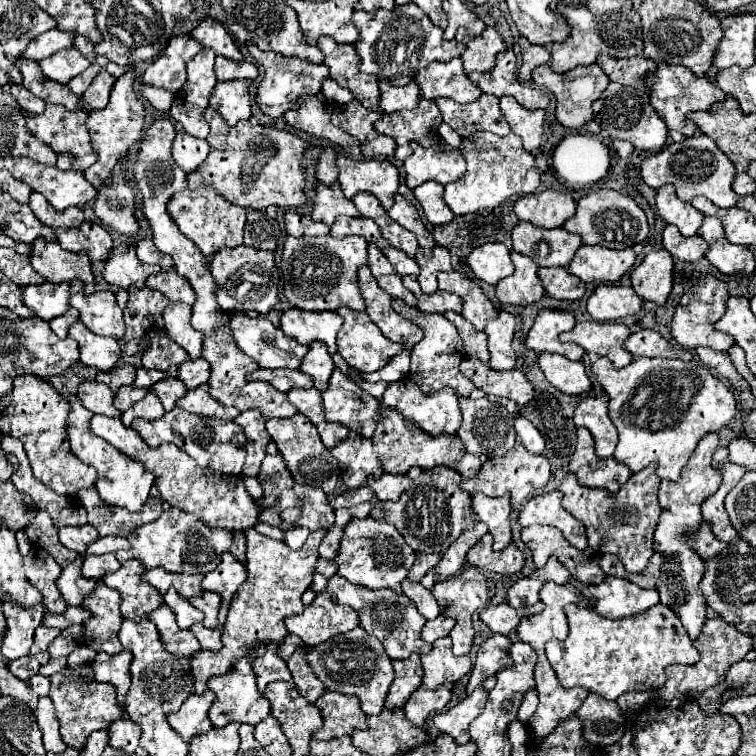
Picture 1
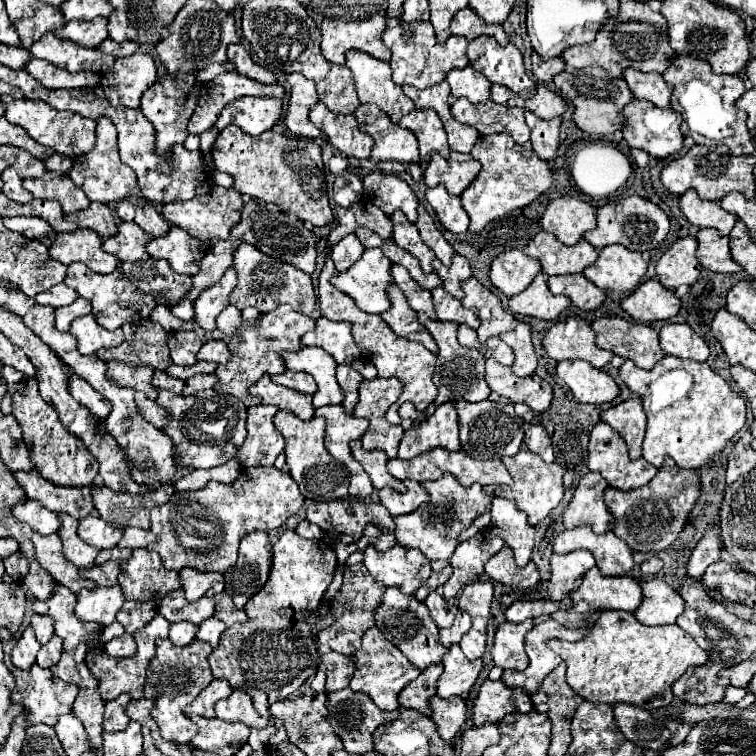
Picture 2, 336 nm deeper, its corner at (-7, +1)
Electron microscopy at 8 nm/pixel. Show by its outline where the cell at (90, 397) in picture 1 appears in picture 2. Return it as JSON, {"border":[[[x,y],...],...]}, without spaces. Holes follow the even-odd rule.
{"border":[[[137,392],[135,394],[135,402],[139,406],[139,412],[141,416],[151,422],[155,428],[165,428],[167,422],[169,422],[169,416],[167,416],[167,410],[165,408],[159,408],[159,404],[155,404],[155,400],[149,400],[145,392]]]}

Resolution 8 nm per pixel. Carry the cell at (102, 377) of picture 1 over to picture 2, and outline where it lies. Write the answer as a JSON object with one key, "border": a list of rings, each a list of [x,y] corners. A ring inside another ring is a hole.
{"border":[[[143,318],[135,324],[125,324],[125,342],[109,348],[109,350],[99,350],[97,356],[101,360],[119,360],[129,366],[135,364],[151,364],[153,368],[165,370],[171,366],[169,358],[169,348],[167,348],[167,332],[159,322],[153,322],[149,318]]]}

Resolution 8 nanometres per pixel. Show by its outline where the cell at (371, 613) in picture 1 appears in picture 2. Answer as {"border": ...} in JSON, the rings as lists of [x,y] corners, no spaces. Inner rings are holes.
{"border":[[[387,588],[383,602],[375,610],[375,626],[419,670],[425,670],[431,664],[439,664],[443,654],[447,652],[447,648],[443,644],[439,644],[439,630],[437,630],[435,622],[431,620],[427,606],[423,602],[419,602],[415,596],[403,594],[399,588]]]}

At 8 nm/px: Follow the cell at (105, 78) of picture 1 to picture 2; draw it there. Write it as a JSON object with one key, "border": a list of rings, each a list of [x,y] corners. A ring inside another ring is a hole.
{"border":[[[135,52],[117,58],[111,72],[101,76],[101,88],[113,106],[139,108],[143,92],[157,80],[157,68],[151,54]]]}

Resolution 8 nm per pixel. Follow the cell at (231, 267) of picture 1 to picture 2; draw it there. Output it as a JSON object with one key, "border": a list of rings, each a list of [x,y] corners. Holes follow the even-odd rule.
{"border":[[[247,242],[237,248],[233,264],[237,268],[239,282],[233,288],[229,300],[239,310],[243,310],[247,306],[253,306],[261,314],[265,314],[265,312],[273,310],[279,304],[289,304],[299,314],[311,314],[313,312],[317,296],[315,296],[313,282],[311,282],[309,274],[299,272],[295,266],[291,266],[287,262],[281,262],[277,258],[271,258],[271,256],[259,252],[253,244],[247,244]]]}

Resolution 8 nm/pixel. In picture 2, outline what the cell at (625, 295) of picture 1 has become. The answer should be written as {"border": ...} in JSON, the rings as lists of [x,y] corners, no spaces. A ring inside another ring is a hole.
{"border":[[[653,278],[623,298],[621,306],[635,322],[655,322],[673,318],[681,310],[681,298]]]}

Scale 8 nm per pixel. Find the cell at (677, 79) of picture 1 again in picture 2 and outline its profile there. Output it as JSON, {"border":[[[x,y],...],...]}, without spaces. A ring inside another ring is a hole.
{"border":[[[679,56],[667,68],[663,78],[667,84],[673,84],[673,88],[675,88],[673,102],[677,102],[677,106],[681,106],[683,120],[687,122],[691,134],[707,138],[707,146],[724,144],[729,146],[735,154],[755,154],[755,146],[753,146],[753,140],[751,140],[747,128],[737,126],[739,110],[735,108],[735,100],[745,92],[743,80],[739,76],[729,76],[729,74],[717,76],[711,72],[711,66],[705,60],[699,60],[695,56]]]}

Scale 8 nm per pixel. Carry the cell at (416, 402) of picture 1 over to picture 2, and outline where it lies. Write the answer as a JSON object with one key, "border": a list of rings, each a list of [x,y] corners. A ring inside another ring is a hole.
{"border":[[[451,402],[441,404],[435,414],[429,416],[419,427],[406,430],[397,456],[401,460],[409,460],[435,448],[445,448],[447,452],[461,450],[457,412]]]}

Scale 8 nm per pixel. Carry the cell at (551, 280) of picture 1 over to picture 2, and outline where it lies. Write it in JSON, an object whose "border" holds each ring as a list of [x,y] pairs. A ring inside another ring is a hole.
{"border":[[[567,274],[567,276],[549,276],[547,280],[549,290],[553,294],[565,294],[571,298],[571,302],[581,310],[597,310],[607,294],[605,290],[597,288],[591,280],[587,280],[583,274]]]}

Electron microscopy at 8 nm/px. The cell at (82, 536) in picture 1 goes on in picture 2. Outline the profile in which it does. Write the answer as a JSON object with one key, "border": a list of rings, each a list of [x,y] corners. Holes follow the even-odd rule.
{"border":[[[87,516],[79,522],[79,536],[87,544],[103,550],[103,548],[117,546],[117,542],[123,536],[123,530],[107,524],[101,516]]]}

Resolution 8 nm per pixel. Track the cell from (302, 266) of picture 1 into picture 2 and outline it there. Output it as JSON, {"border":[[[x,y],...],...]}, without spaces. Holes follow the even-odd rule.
{"border":[[[379,248],[365,250],[347,272],[337,272],[331,282],[349,294],[363,312],[381,314],[389,308],[387,286],[393,284],[391,262]]]}

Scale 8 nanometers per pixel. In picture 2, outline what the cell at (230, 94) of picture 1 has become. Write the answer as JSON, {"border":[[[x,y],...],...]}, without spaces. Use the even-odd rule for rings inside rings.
{"border":[[[243,96],[223,108],[215,126],[223,130],[227,124],[237,124],[243,132],[251,136],[261,136],[263,132],[275,126],[281,114],[283,114],[283,102],[277,98]]]}

